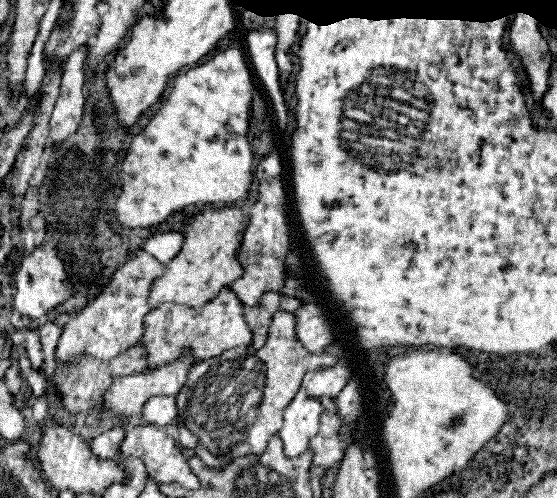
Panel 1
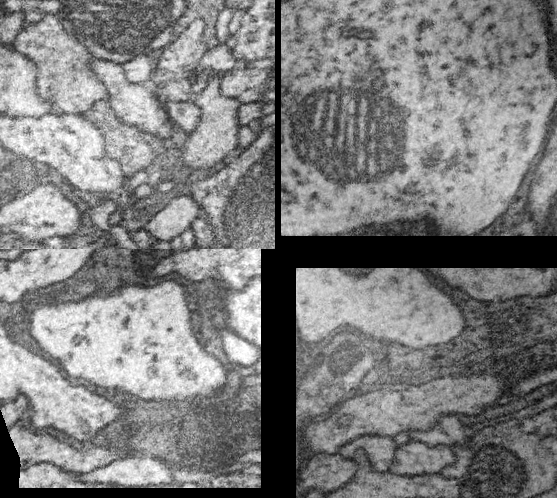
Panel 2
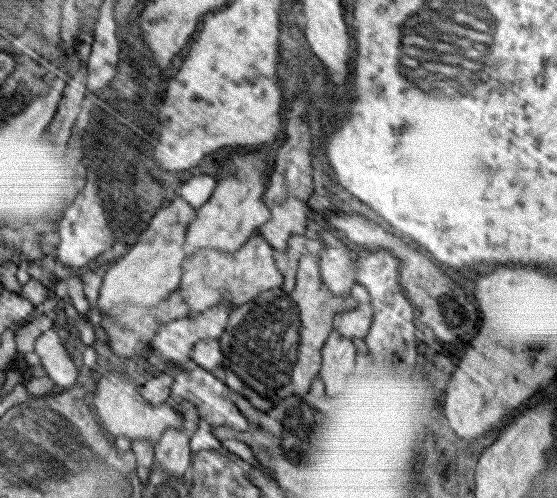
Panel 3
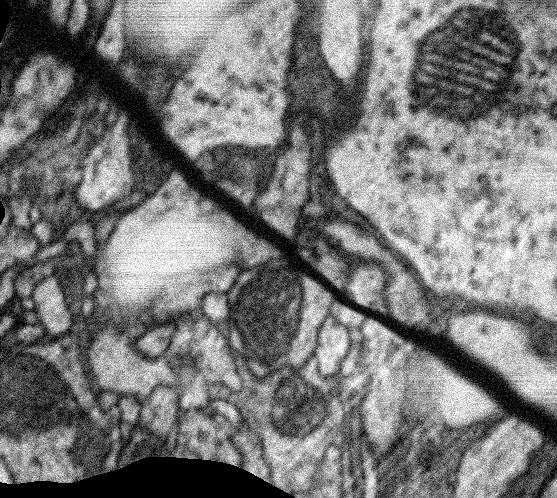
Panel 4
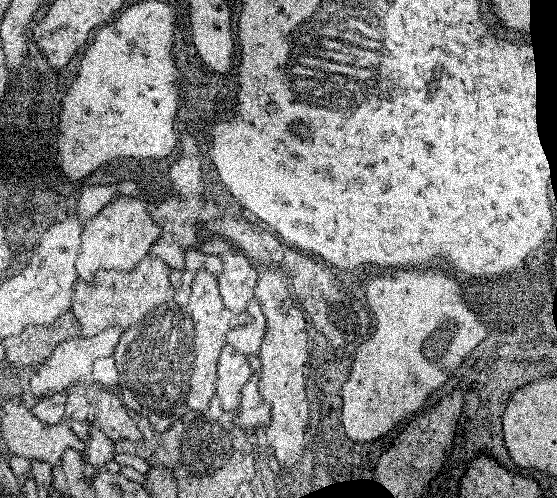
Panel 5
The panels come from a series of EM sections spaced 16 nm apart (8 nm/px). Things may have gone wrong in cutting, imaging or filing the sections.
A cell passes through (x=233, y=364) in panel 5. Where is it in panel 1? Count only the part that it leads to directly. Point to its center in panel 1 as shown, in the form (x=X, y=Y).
(x=299, y=425)

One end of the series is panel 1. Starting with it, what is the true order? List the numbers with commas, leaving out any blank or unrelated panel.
1, 3, 4, 2, 5

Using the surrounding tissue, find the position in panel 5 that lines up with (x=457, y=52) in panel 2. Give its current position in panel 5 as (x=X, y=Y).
(x=397, y=176)

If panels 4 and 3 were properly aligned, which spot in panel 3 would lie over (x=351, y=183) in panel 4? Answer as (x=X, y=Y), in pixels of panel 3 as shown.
(x=352, y=171)

